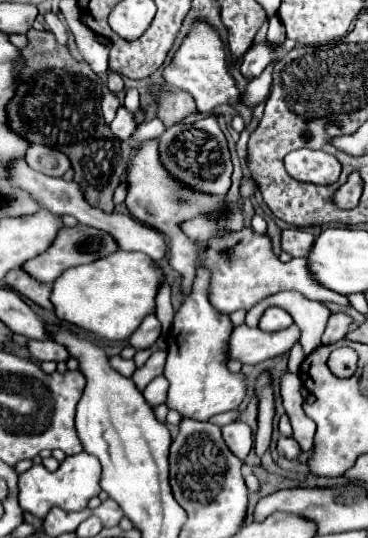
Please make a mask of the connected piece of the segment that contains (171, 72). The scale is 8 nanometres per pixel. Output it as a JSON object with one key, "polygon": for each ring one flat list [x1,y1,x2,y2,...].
{"polygon":[[195,19,191,23,191,29,189,29,187,37,183,39,181,47,173,55,171,63,165,67,163,77,169,85,191,93,199,111,209,113,209,111,213,111,217,107,223,107,223,105,237,105,239,99,241,99,241,95,235,87,235,81,227,71,221,33,219,33,219,29,215,29,205,19]]}

